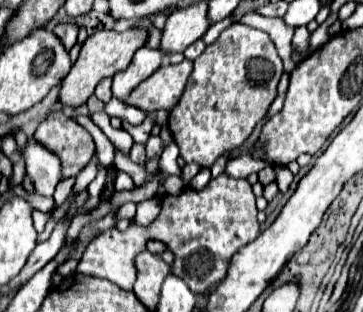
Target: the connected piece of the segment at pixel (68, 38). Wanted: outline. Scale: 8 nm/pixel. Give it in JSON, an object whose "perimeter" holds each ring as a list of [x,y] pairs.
{"perimeter":[[[56,24],[52,32],[56,34],[56,38],[62,42],[62,46],[66,50],[72,50],[72,46],[76,44],[76,38],[78,38],[78,26],[74,26],[74,24]]]}

